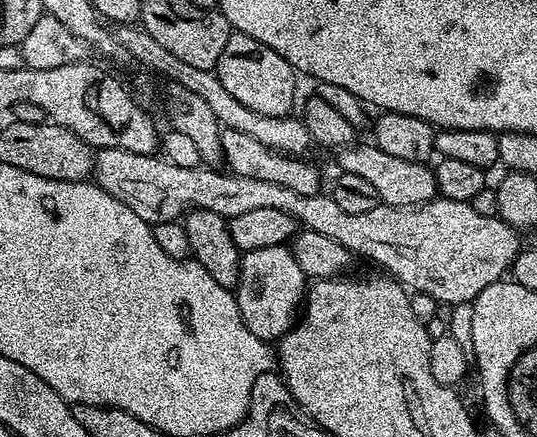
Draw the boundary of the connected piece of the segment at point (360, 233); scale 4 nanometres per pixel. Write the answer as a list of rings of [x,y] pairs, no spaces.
[[[99,148],[93,154],[93,181],[109,196],[113,196],[125,208],[133,208],[141,220],[150,222],[152,227],[162,222],[182,219],[189,210],[208,210],[217,212],[225,219],[236,218],[252,208],[281,208],[289,212],[300,227],[321,232],[321,236],[330,236],[337,244],[351,251],[352,255],[368,258],[376,262],[380,271],[386,272],[408,291],[427,293],[439,304],[448,307],[460,306],[463,302],[472,303],[475,297],[489,284],[500,281],[510,271],[521,249],[520,231],[493,216],[477,216],[471,203],[458,202],[438,196],[420,206],[384,206],[372,208],[369,212],[345,212],[337,200],[326,193],[298,194],[290,188],[281,188],[281,184],[272,184],[270,180],[253,180],[249,176],[224,172],[219,168],[208,168],[201,164],[197,168],[177,168],[177,164],[168,162],[155,154],[138,154],[121,148]]]

